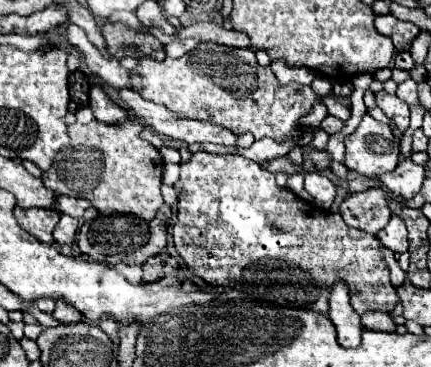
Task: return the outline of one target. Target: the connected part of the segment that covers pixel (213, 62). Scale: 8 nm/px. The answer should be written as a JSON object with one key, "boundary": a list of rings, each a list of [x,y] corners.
{"boundary":[[[199,43],[197,49],[189,55],[183,55],[179,59],[165,59],[165,61],[155,61],[155,59],[139,59],[139,75],[143,77],[143,99],[165,105],[169,111],[179,115],[181,119],[197,119],[197,121],[209,121],[215,125],[221,125],[229,129],[235,135],[243,133],[253,133],[255,141],[271,137],[277,143],[291,141],[293,135],[303,129],[299,119],[305,117],[311,109],[313,103],[319,101],[321,97],[313,93],[309,85],[281,85],[271,67],[261,67],[255,59],[255,53],[251,49],[235,49],[235,47],[225,47],[217,43]]]}

